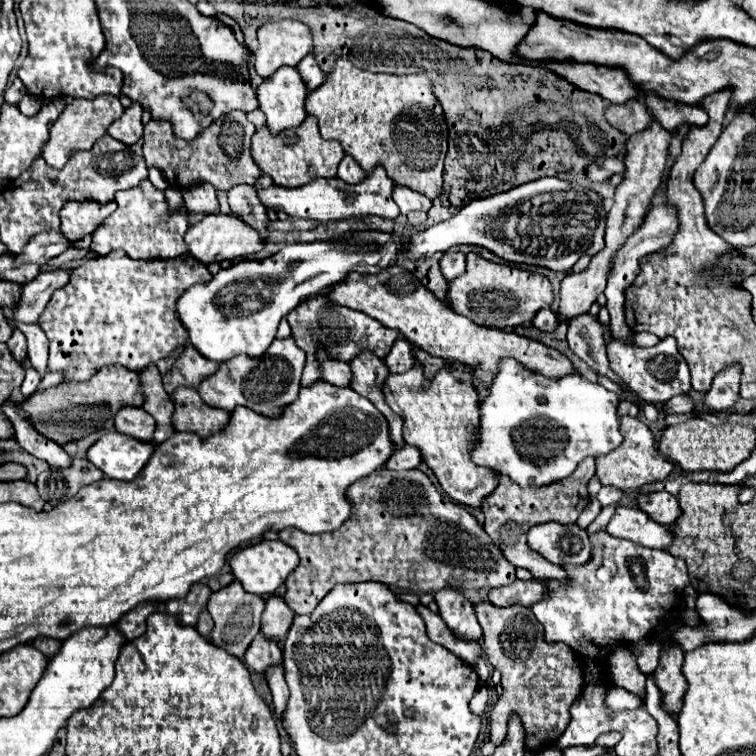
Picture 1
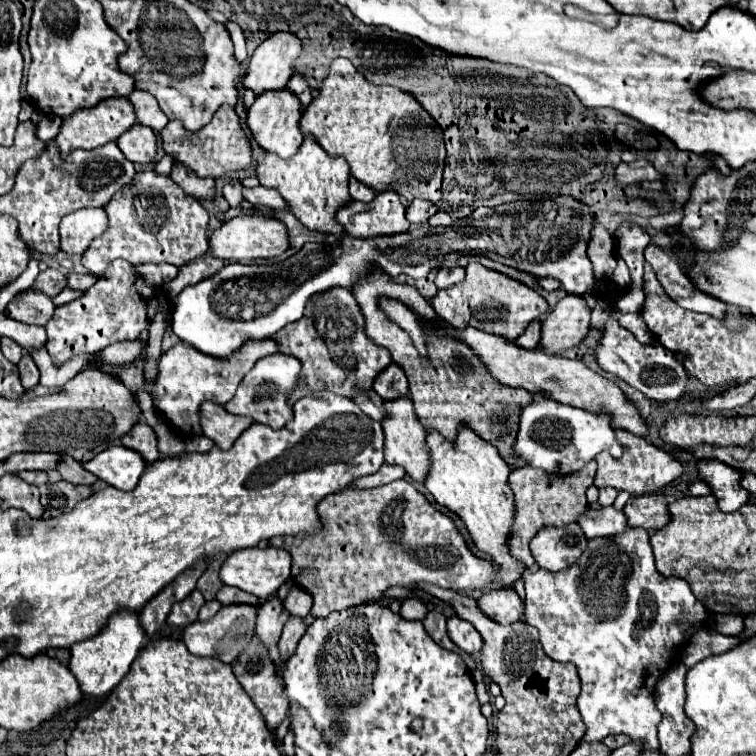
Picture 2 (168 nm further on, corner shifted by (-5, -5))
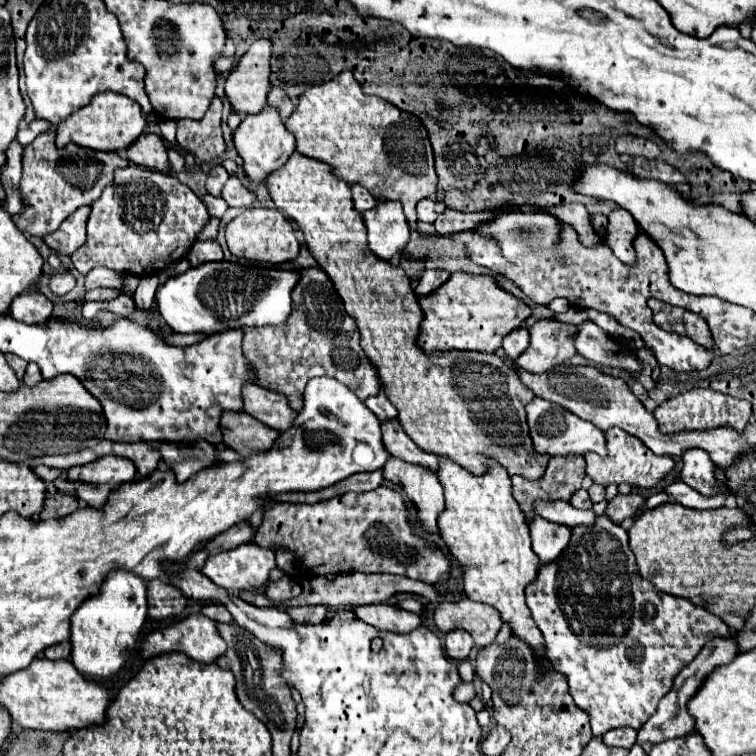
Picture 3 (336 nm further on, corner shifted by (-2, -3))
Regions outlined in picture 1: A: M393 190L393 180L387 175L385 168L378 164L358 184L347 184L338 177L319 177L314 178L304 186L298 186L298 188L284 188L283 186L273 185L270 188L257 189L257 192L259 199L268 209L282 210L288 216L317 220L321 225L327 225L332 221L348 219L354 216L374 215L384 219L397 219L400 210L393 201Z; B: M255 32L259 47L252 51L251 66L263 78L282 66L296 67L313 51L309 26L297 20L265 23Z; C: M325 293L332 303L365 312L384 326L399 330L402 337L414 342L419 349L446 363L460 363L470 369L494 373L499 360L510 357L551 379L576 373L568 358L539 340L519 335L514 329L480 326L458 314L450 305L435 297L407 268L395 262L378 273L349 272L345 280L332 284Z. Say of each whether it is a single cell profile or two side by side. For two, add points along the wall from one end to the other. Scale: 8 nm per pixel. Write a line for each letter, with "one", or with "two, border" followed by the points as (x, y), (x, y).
A: one
B: one
C: one

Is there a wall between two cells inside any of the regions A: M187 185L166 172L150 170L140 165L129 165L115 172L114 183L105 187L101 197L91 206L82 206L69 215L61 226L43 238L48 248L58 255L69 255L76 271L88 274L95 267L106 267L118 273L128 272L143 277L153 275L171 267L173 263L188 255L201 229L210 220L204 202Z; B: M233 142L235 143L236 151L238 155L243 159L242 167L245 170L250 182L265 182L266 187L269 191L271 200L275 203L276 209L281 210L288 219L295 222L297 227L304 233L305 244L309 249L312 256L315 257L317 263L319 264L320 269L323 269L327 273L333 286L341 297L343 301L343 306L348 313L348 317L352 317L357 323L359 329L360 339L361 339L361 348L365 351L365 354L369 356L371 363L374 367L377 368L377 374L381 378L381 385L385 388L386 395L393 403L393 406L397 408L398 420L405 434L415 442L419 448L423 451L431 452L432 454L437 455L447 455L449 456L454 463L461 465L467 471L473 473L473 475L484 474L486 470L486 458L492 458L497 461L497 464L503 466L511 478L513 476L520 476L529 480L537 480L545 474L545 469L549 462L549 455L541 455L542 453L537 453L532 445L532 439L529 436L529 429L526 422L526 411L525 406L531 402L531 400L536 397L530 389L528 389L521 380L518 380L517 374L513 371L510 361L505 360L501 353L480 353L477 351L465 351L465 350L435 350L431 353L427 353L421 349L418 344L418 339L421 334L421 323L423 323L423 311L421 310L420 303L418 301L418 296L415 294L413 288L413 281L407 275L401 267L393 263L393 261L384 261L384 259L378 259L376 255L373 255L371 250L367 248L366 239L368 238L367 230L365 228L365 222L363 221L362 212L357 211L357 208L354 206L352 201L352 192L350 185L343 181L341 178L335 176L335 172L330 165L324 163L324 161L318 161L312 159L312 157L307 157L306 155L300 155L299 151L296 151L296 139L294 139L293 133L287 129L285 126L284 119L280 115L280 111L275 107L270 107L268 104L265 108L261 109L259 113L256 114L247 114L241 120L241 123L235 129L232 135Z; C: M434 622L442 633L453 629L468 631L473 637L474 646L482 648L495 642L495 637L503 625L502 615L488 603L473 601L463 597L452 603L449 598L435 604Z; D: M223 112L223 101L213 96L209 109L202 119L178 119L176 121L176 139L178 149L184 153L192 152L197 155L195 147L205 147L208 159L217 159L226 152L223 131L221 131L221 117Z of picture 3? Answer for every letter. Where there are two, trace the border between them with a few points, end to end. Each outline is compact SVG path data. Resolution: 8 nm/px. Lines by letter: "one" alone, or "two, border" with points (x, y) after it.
A: two, border (90, 206), (85, 223), (85, 242), (69, 255)
B: two, border (295, 151), (280, 167), (273, 170), (264, 179), (265, 181)
C: one
D: one

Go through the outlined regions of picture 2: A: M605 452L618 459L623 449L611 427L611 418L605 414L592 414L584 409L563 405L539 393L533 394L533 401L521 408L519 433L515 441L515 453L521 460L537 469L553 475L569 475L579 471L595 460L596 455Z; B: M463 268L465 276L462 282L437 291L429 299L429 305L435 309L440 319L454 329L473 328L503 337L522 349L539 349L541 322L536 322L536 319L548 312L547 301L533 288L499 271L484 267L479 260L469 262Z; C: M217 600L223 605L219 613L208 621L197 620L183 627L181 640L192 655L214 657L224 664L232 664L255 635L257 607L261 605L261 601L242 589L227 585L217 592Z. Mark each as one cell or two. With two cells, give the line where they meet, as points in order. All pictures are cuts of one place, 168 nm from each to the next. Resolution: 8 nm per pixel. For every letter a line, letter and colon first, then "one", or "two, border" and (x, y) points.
A: one
B: two, border (535, 320), (523, 330), (512, 341)
C: two, border (223, 606), (228, 603), (246, 603), (252, 604), (256, 608)

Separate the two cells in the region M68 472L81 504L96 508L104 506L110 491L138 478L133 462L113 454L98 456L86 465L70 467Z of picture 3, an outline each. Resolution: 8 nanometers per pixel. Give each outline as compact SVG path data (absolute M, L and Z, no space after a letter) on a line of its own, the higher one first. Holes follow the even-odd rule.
M120 455L98 456L86 465L76 465L68 469L68 479L73 482L105 484L115 490L125 483L138 478L134 463Z
M74 482L76 497L81 504L89 507L102 507L108 499L108 495L112 488L105 484L95 485L87 482Z

